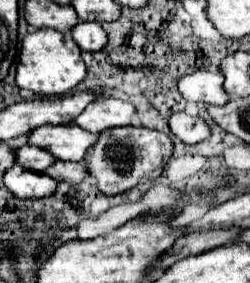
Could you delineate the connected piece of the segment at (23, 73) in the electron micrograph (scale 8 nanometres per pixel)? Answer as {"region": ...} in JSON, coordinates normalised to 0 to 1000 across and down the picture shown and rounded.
{"region":[[[152,99],[136,113],[112,113],[88,141],[88,177],[80,177],[88,240],[64,240],[64,297],[80,311],[112,311],[176,339],[256,332],[304,311],[344,269],[344,226],[320,191],[328,184],[296,155],[280,120],[240,120],[208,99]]]}

